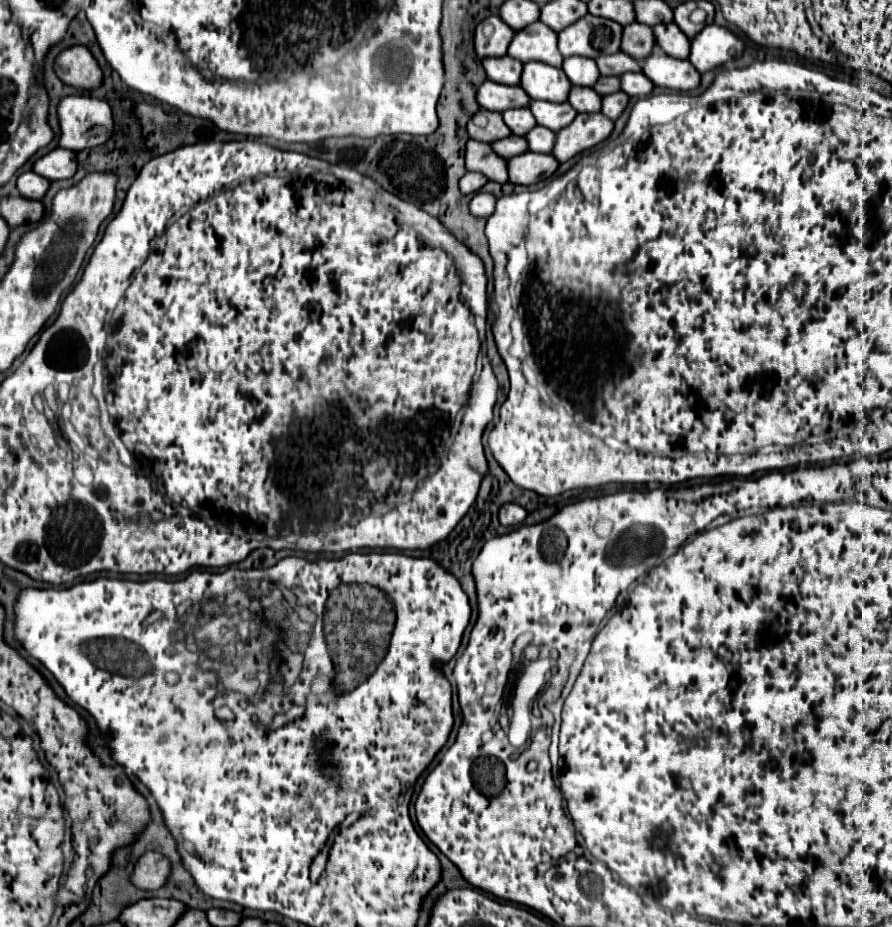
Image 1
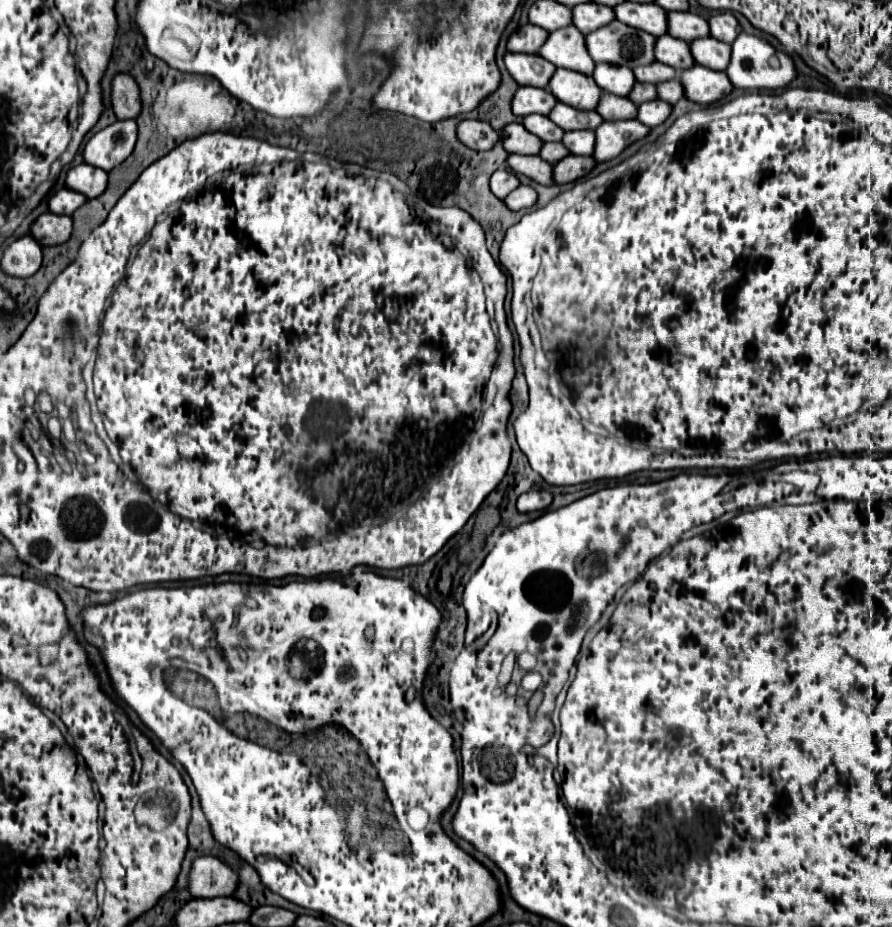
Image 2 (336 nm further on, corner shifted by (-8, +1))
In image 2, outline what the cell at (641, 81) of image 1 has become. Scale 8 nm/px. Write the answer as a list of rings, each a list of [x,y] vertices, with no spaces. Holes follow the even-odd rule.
[[[674,78],[674,80],[668,80],[668,82],[662,82],[656,86],[658,88],[658,96],[660,100],[664,102],[670,102],[670,104],[676,104],[678,100],[684,98],[684,90],[680,88],[680,82]]]

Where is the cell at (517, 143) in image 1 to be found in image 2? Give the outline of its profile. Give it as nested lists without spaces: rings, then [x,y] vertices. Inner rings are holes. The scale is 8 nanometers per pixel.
[[[546,142],[546,144],[542,146],[542,150],[540,150],[540,156],[542,156],[546,162],[550,162],[550,164],[560,162],[560,160],[566,158],[568,154],[570,154],[570,152],[568,152],[568,148],[564,148],[562,142]]]

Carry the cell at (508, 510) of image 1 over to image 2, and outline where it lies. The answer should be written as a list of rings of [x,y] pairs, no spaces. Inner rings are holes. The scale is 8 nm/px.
[[[532,490],[526,492],[518,498],[518,510],[520,512],[534,512],[534,510],[544,510],[552,504],[552,494],[548,490]]]

